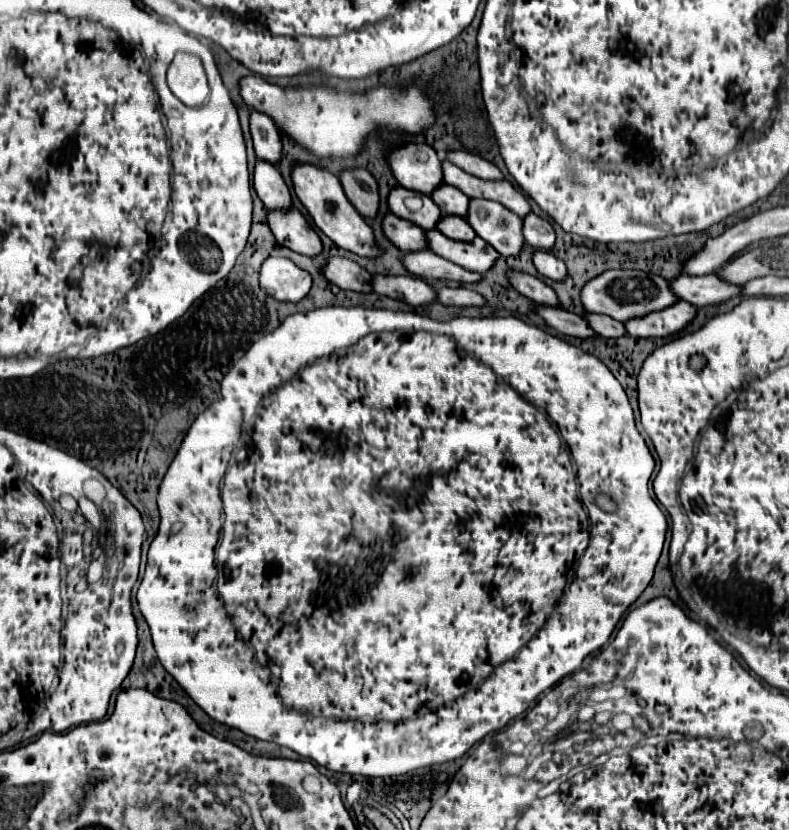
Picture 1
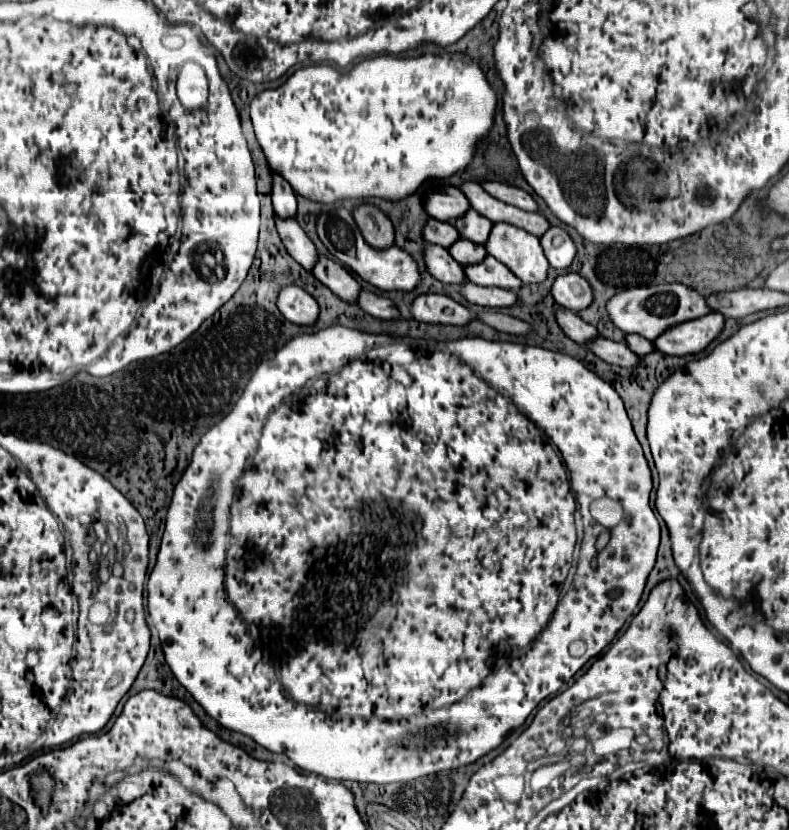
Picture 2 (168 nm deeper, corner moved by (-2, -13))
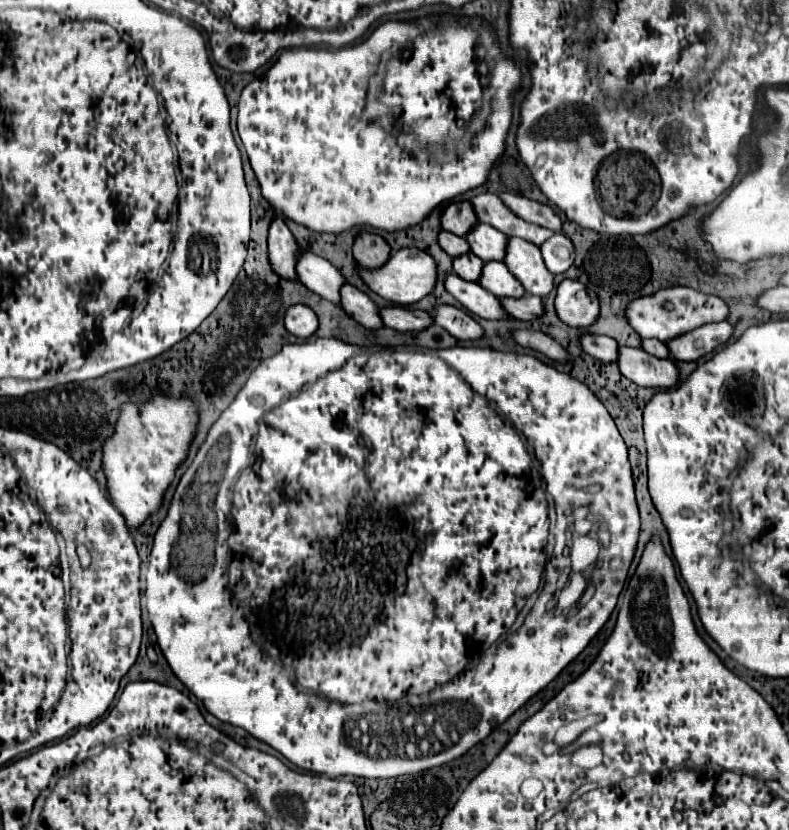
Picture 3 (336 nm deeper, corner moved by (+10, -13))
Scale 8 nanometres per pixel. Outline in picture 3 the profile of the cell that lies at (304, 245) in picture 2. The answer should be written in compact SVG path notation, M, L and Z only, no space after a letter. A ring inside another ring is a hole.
M301 250L295 258L295 270L297 270L299 280L309 290L323 296L325 300L339 304L339 288L345 282L345 278L341 276L337 268L333 268L331 262L327 262L325 258L313 252Z

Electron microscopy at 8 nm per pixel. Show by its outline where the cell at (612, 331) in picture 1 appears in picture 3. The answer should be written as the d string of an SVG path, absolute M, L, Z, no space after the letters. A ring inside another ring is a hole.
M641 340L641 348L657 358L669 358L669 350L665 348L665 344L661 340Z

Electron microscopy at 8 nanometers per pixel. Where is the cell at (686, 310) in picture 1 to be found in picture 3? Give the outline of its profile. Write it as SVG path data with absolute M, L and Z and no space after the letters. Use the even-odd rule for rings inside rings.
M721 320L721 322L701 326L697 330L685 332L677 338L671 338L665 342L665 346L669 348L671 358L689 362L689 360L697 360L697 358L709 354L719 344L725 344L727 338L731 336L731 332L733 332L733 328L729 326L729 322Z

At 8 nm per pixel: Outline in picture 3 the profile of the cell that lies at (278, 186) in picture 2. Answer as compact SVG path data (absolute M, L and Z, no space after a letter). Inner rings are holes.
M277 214L269 226L269 260L273 262L273 270L277 270L277 274L281 274L283 278L297 278L293 270L297 250L299 246L293 234L285 226L283 216Z

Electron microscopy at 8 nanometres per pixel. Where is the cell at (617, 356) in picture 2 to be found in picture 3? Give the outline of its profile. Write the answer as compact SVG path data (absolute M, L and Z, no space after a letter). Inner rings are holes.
M619 348L615 364L621 374L637 386L669 388L677 382L677 366L673 360L653 358L641 348Z

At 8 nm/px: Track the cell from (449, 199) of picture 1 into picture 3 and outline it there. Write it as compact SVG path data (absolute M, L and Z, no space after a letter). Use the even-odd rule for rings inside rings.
M479 222L469 230L465 240L469 242L471 252L485 262L501 260L501 254L505 254L505 234L493 226Z

